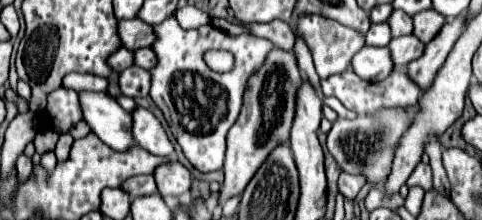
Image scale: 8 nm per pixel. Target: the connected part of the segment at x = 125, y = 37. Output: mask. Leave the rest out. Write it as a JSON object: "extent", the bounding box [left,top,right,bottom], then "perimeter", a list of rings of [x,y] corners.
{"extent":[119,19,153,51],"perimeter":[[[119,19],[119,39],[123,47],[129,51],[135,51],[139,47],[151,47],[153,43],[153,31],[151,25],[143,23],[141,19]]]}

